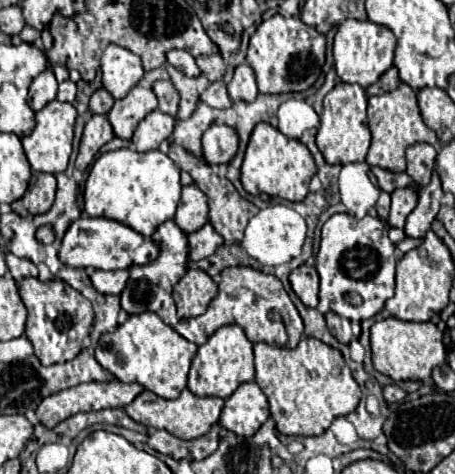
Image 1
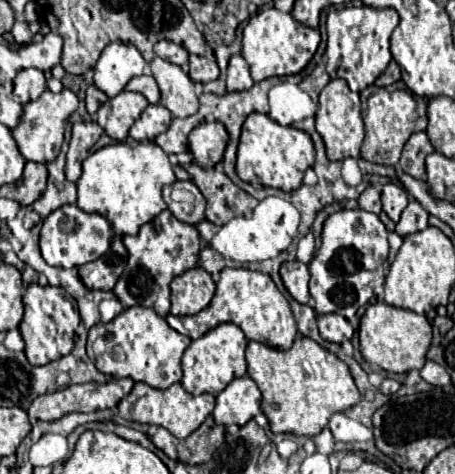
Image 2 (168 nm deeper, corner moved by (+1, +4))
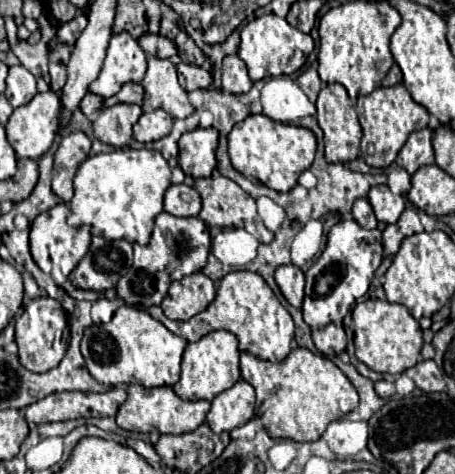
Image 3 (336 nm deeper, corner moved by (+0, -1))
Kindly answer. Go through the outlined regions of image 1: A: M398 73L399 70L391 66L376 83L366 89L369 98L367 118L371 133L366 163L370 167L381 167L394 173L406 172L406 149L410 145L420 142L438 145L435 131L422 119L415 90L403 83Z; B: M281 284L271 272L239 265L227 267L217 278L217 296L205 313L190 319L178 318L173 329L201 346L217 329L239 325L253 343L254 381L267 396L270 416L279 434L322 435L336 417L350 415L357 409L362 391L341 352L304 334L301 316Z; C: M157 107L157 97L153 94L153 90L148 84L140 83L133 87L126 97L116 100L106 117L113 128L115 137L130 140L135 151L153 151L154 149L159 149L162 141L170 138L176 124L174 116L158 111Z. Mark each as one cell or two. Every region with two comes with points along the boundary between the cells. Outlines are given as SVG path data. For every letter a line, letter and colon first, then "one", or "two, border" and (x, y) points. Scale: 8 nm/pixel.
A: two, border (401, 82), (391, 90), (368, 96)
B: two, border (305, 335), (292, 348), (275, 346), (261, 341), (253, 344)
C: two, border (156, 109), (152, 110), (135, 127), (130, 139)

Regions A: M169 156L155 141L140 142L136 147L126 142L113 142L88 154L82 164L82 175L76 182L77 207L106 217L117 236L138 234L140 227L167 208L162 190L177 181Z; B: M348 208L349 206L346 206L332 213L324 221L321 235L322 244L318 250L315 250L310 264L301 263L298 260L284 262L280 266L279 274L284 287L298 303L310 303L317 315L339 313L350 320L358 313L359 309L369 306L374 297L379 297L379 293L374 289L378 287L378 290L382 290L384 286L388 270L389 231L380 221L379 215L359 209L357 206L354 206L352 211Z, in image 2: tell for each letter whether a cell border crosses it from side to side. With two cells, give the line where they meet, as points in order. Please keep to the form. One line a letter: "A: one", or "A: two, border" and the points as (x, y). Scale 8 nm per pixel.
A: one
B: two, border (309, 264), (308, 291), (310, 302)

